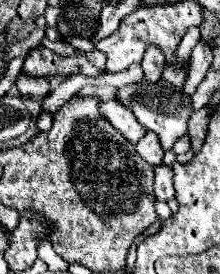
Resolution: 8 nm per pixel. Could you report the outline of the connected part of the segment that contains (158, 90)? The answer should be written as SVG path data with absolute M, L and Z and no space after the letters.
M160 80L156 84L138 82L138 84L128 84L124 88L116 88L116 98L134 112L134 116L146 130L152 130L158 134L158 140L164 150L172 150L174 140L178 136L186 134L186 126L188 126L188 118L192 116L192 108L190 108L190 96L184 90L172 86L164 80Z

